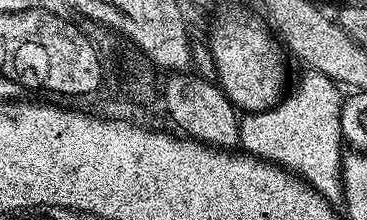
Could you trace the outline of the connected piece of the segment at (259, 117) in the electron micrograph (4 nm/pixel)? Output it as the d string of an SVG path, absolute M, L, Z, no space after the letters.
M311 70L305 71L305 73L305 76L297 84L295 81L291 85L290 91L284 99L279 100L270 110L246 112L240 116L239 147L249 156L267 160L269 164L279 164L285 172L299 176L327 200L336 202L344 195L344 181L340 173L340 164L344 160L340 134L340 111L344 105L345 97L340 96L341 85L326 78L326 74Z

